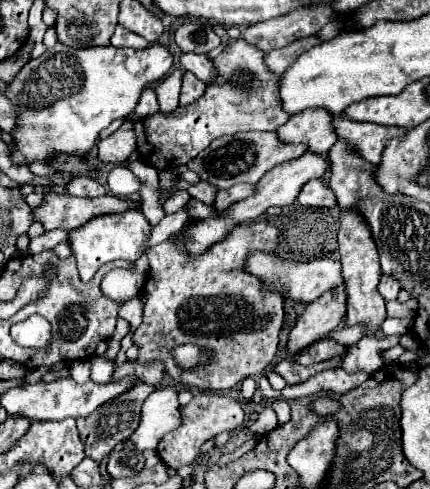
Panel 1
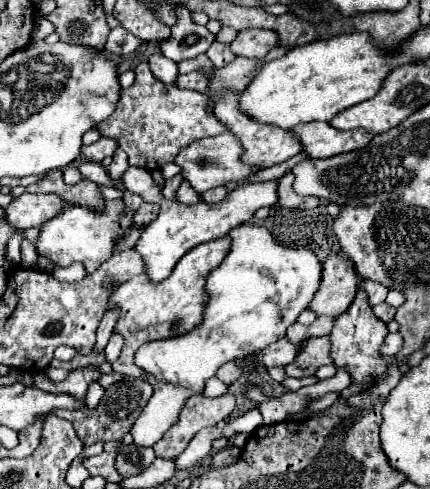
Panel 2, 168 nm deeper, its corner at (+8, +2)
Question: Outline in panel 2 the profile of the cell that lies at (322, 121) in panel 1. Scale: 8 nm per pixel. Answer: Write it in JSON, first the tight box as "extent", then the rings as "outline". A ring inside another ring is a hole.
{"extent":[214,92,302,168],"outline":[[[226,92],[226,94],[218,94],[216,96],[216,110],[214,110],[214,116],[228,128],[228,132],[236,134],[244,152],[242,152],[242,160],[244,164],[254,164],[256,168],[268,168],[268,166],[274,166],[278,162],[284,162],[296,154],[302,152],[302,146],[300,142],[296,140],[296,136],[292,136],[292,132],[288,130],[280,130],[280,128],[274,128],[270,124],[258,124],[256,120],[244,116],[240,110],[238,110],[238,98],[240,94],[238,92]]]}

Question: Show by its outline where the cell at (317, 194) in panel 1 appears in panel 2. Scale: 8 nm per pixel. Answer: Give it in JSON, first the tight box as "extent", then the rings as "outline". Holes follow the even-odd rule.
{"extent":[276,172,320,210],"outline":[[[288,172],[286,176],[282,176],[278,180],[278,202],[276,206],[280,208],[290,208],[290,210],[308,210],[308,208],[316,208],[320,204],[320,200],[316,200],[314,196],[298,196],[294,190],[292,190],[292,182],[294,182],[294,176],[292,172]]]}

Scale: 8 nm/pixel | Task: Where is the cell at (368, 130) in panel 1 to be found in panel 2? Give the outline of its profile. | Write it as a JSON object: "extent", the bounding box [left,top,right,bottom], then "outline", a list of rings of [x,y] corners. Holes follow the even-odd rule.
{"extent":[290,122,374,158],"outline":[[[310,122],[290,128],[290,132],[300,140],[302,150],[312,158],[330,158],[342,152],[364,148],[374,134],[364,130],[340,132],[328,122]]]}

